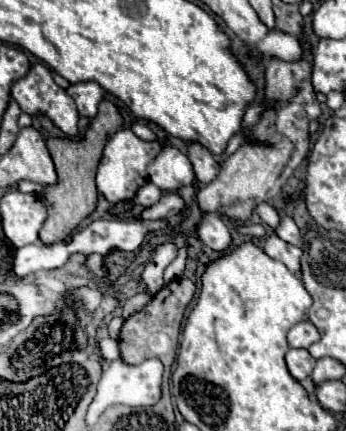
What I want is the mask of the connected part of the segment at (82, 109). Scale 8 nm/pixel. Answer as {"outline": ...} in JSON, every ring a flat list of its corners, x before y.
{"outline":[[80,82,80,84,68,86,66,92,76,102,76,108,78,108,80,116,84,116,84,118,94,118,96,116,98,102,104,96,104,90,102,90,100,84,96,84,96,82]]}

